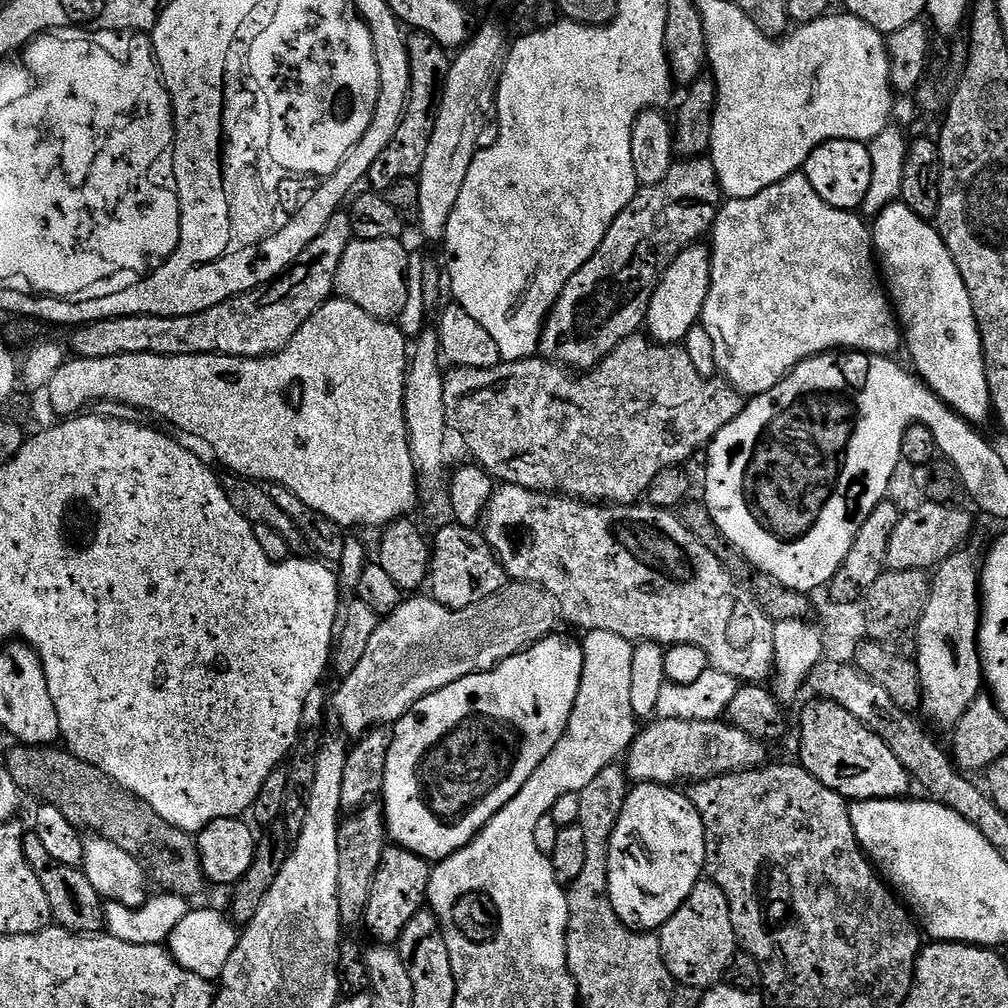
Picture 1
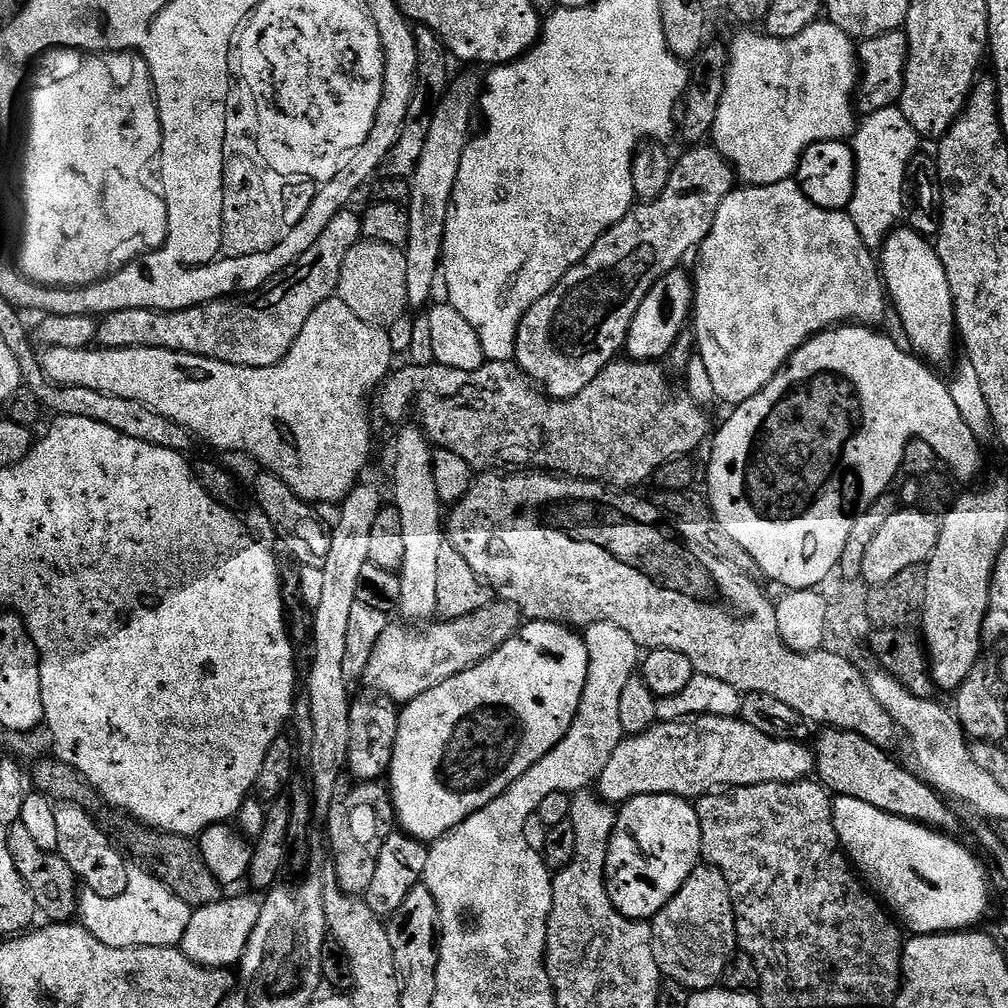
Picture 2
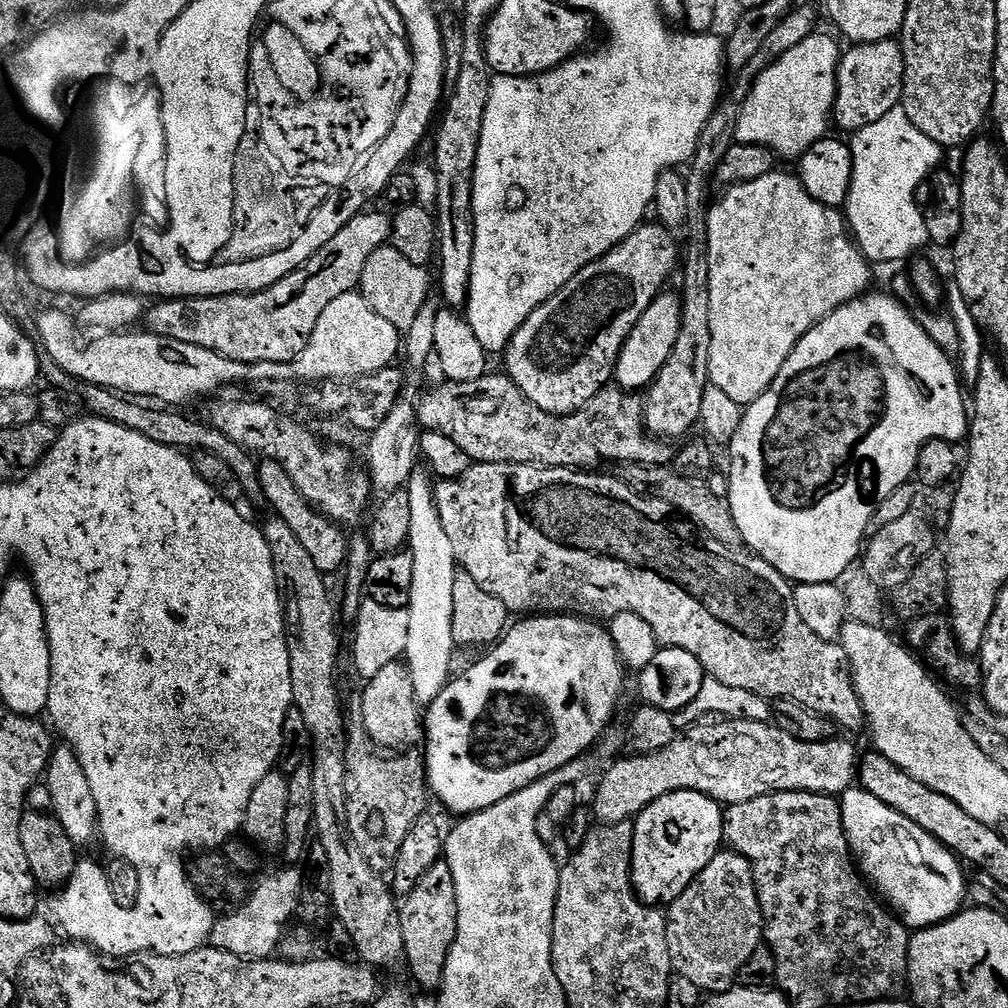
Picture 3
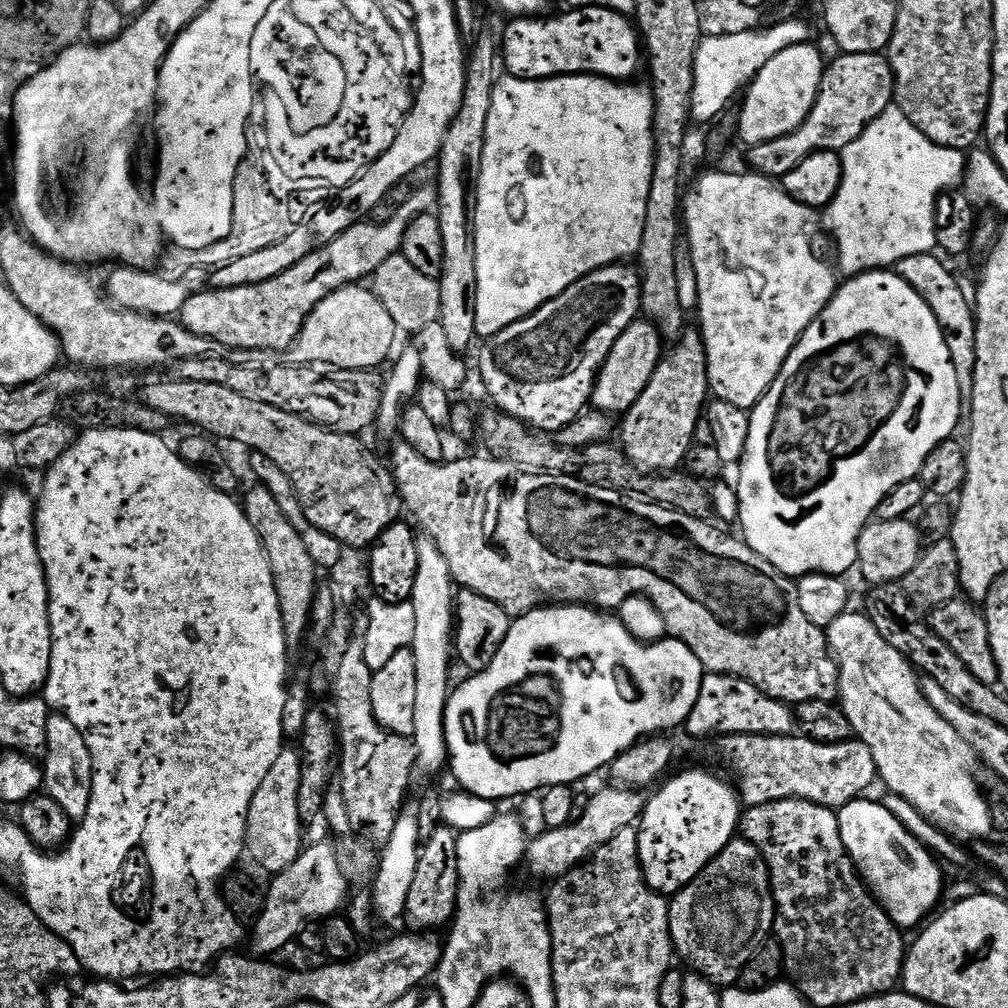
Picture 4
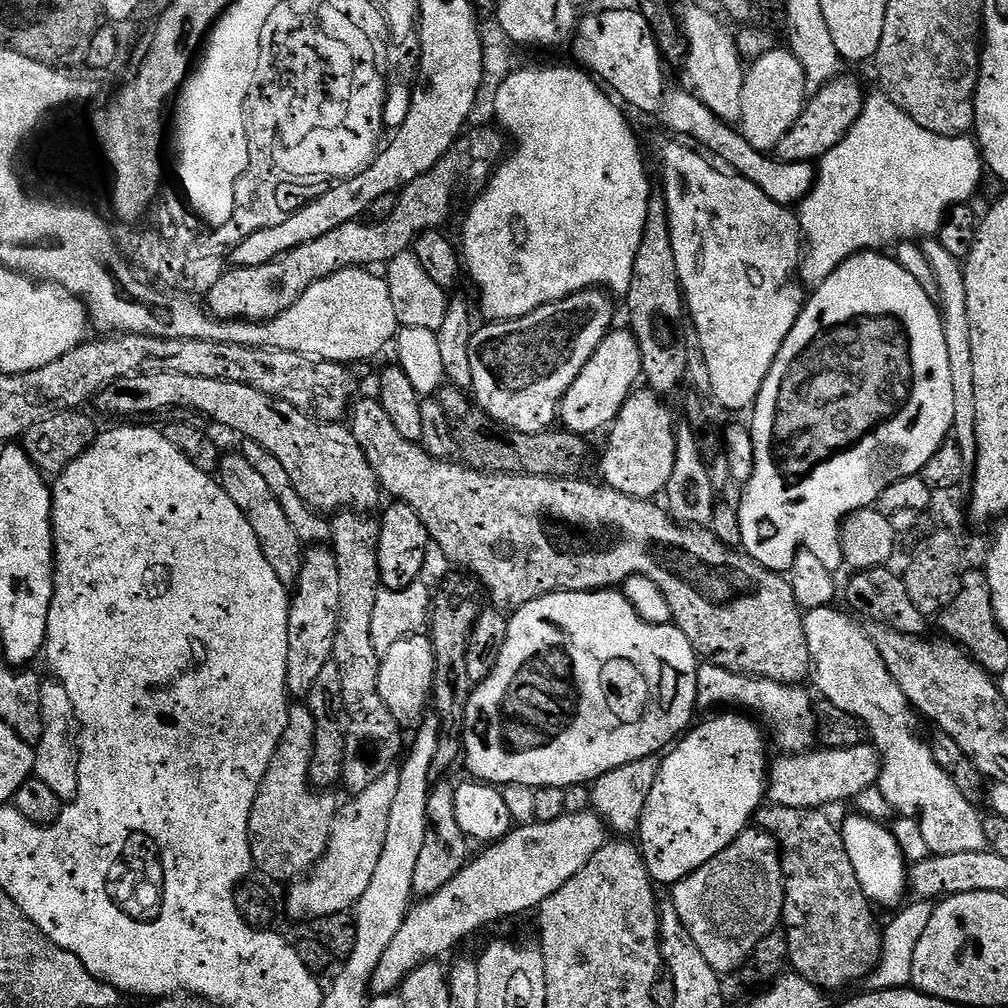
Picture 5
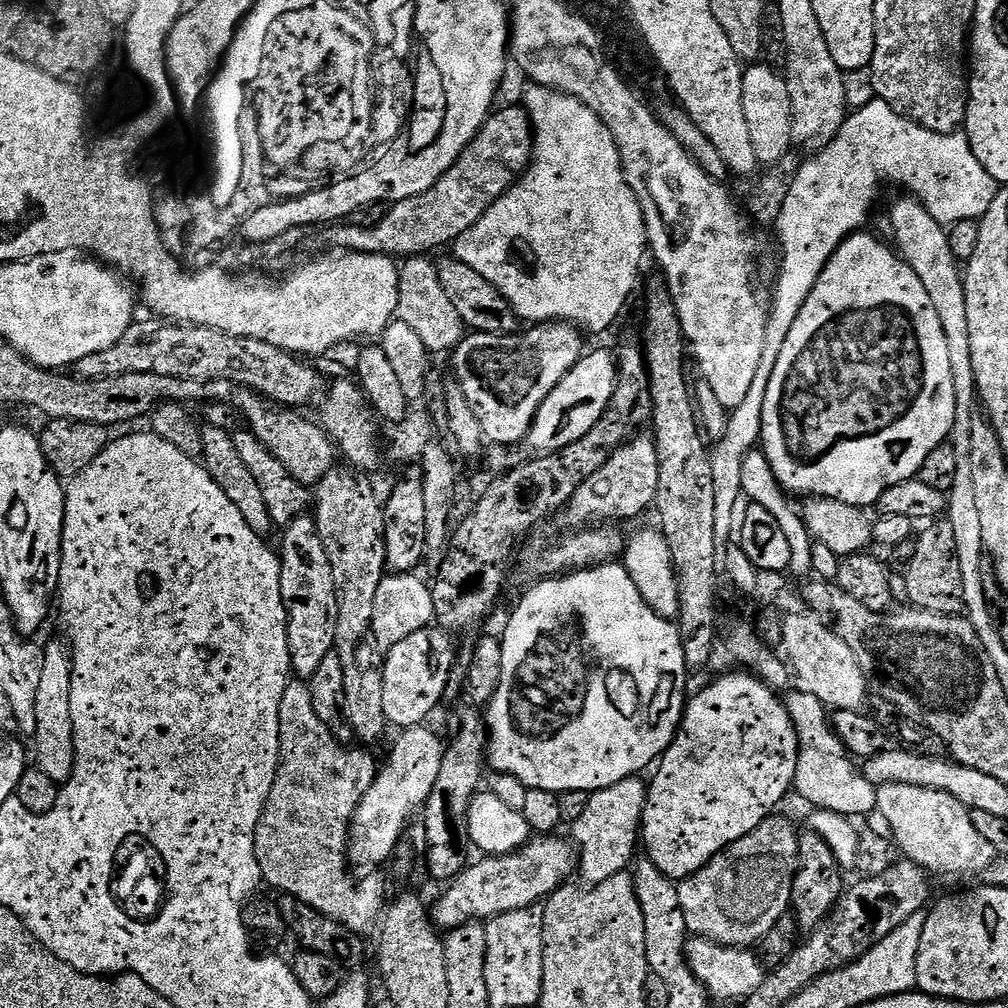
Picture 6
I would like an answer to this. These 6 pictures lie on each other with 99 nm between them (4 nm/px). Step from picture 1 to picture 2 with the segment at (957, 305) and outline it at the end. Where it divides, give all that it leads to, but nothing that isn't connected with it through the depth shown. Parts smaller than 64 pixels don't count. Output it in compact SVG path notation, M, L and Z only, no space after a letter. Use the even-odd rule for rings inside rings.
M897 227L883 241L882 275L894 312L896 308L904 323L904 332L913 344L911 347L925 361L936 365L950 359L952 347L958 344L956 296L952 292L943 255L937 249L936 252L932 249L926 237L919 236L912 228L904 227Z

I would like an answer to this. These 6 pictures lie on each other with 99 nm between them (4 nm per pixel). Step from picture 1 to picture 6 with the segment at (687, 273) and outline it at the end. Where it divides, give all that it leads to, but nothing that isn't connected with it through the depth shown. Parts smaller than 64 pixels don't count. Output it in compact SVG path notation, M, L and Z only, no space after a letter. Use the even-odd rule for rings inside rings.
M592 352L580 357L580 361L570 369L566 378L550 390L546 402L536 411L534 422L526 437L526 444L533 448L533 453L547 454L557 452L590 434L608 409L610 398L616 389L617 361L608 352Z

